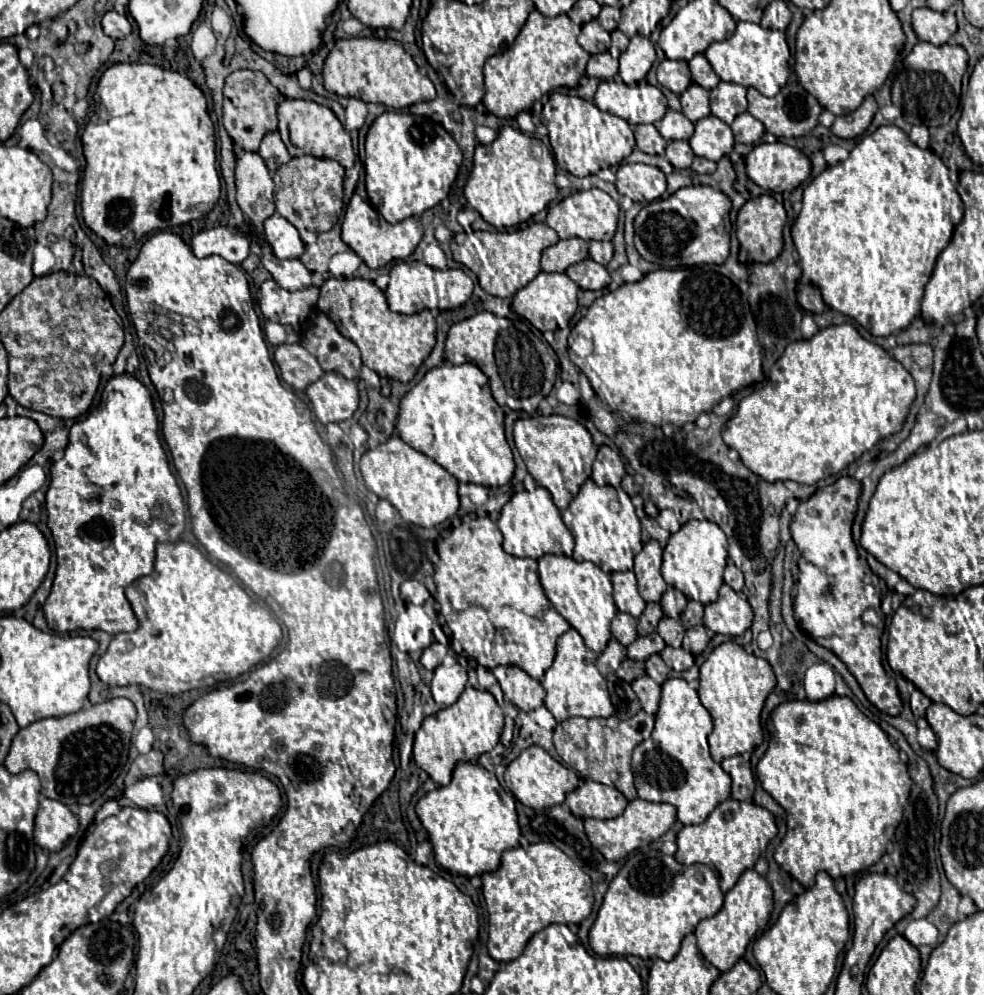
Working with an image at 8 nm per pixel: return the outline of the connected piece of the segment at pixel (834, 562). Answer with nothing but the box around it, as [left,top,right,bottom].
[791,476,901,716]

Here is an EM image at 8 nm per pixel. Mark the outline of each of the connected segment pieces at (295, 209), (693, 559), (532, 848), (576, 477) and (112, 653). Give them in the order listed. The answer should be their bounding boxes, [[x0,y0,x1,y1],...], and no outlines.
[[271,156,345,232],[663,520,727,604],[481,842,591,962],[513,414,597,512],[97,540,281,694]]

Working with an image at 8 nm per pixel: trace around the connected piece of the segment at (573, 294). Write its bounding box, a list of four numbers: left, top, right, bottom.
[511,272,579,332]

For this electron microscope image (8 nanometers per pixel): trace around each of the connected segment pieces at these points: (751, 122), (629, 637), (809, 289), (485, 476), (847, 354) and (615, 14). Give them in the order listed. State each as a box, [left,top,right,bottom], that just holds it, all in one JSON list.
[[731,112,765,144],[611,612,637,646],[797,284,825,314],[397,362,515,486],[723,322,915,484],[597,6,619,32]]

